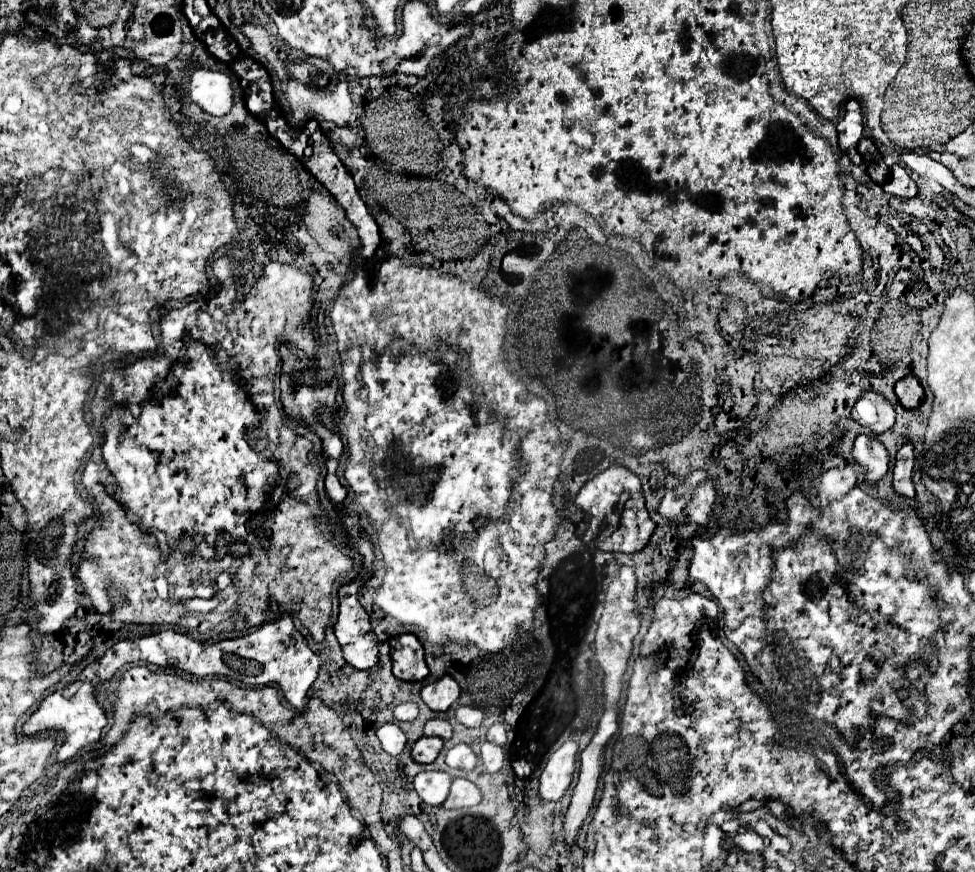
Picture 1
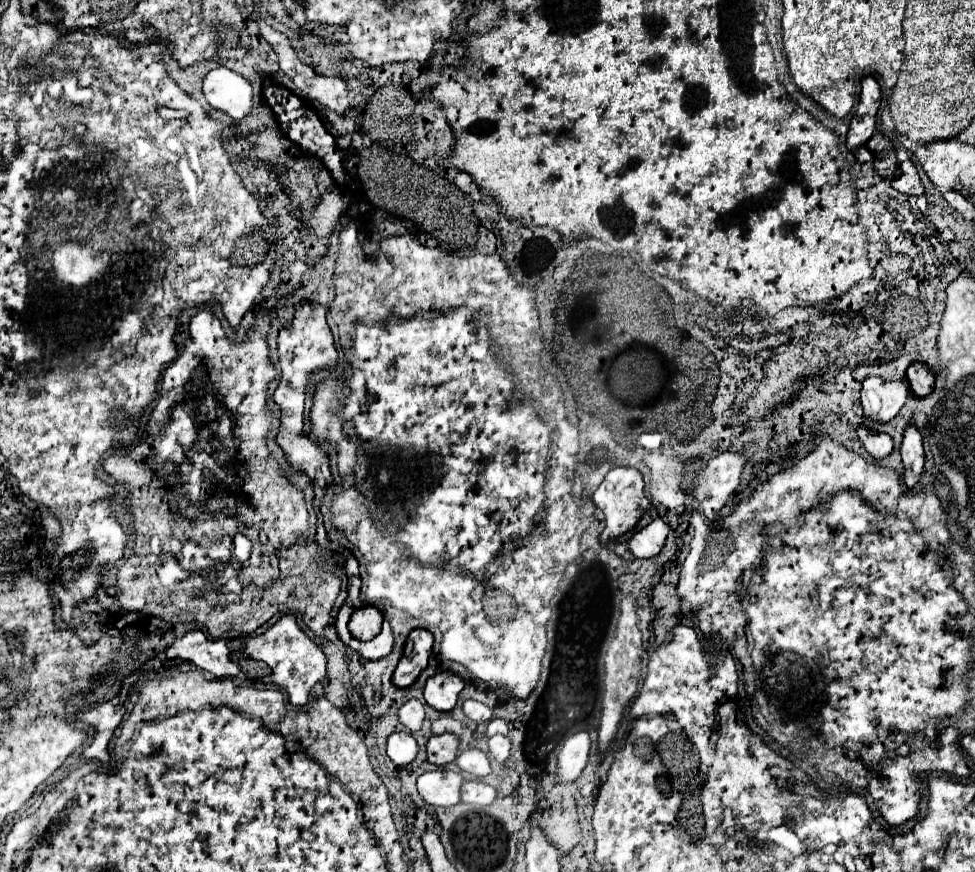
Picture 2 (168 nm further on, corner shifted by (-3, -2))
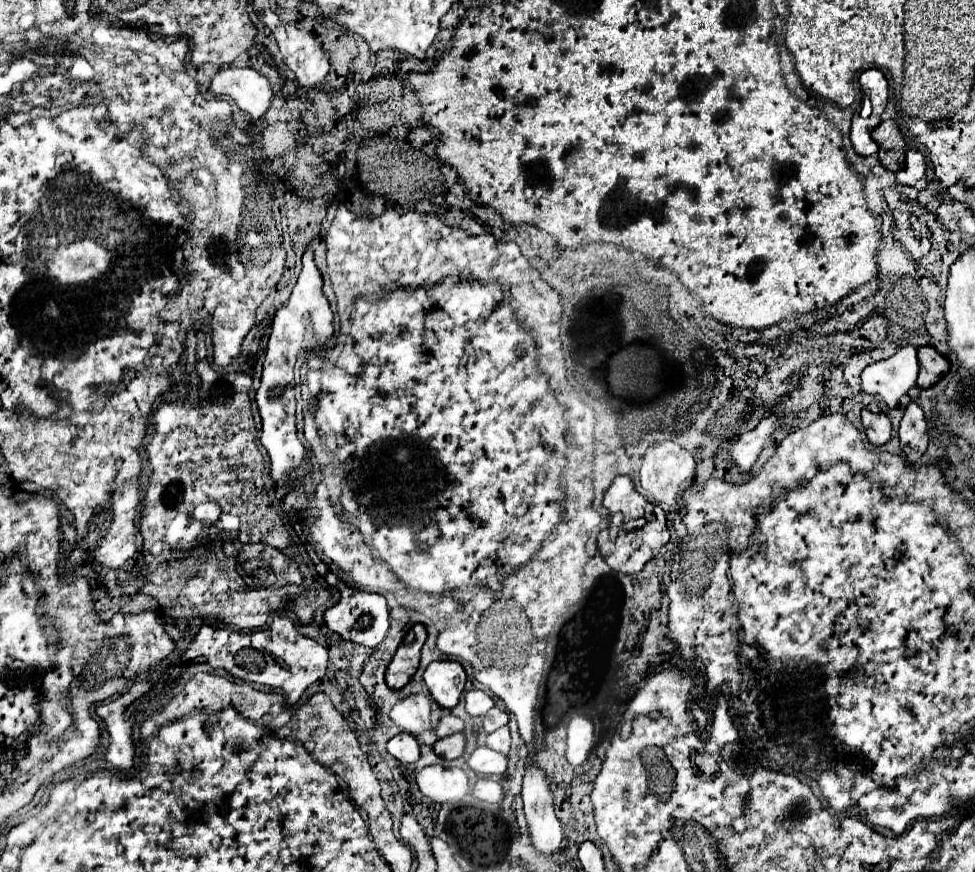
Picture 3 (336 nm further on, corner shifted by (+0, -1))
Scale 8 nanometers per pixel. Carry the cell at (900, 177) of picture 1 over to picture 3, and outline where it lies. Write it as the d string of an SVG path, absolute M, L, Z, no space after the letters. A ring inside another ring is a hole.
M907 151L905 155L905 169L903 171L897 171L895 177L901 185L907 185L907 187L913 187L917 191L925 189L927 185L927 179L925 179L925 157L921 151Z

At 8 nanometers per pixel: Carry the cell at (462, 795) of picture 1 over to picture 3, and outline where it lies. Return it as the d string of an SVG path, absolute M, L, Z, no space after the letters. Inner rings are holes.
M477 779L475 785L471 787L471 795L479 801L485 801L485 803L501 803L503 799L503 789L497 781L491 781L491 779Z

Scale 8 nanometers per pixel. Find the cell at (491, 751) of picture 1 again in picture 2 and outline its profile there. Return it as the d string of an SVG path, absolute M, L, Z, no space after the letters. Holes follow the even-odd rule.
M496 734L496 736L492 736L488 740L488 744L490 744L490 756L494 760L498 760L498 762L506 762L508 760L508 756L510 756L510 740L506 736Z

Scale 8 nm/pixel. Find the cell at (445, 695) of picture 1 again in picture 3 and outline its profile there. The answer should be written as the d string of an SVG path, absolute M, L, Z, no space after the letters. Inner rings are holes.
M435 661L423 673L431 697L443 709L457 705L465 687L465 677L465 669L457 661Z

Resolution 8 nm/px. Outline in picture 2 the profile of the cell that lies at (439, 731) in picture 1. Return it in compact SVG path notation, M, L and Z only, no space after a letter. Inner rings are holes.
M444 716L444 718L438 718L434 724L432 724L432 734L446 734L446 732L452 732L456 736L462 734L462 724L450 716Z

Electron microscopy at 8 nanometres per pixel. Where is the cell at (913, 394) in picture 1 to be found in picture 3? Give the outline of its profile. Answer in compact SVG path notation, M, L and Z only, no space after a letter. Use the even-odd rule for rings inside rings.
M919 347L917 359L919 359L919 377L917 377L919 389L929 389L949 371L949 361L931 347Z

